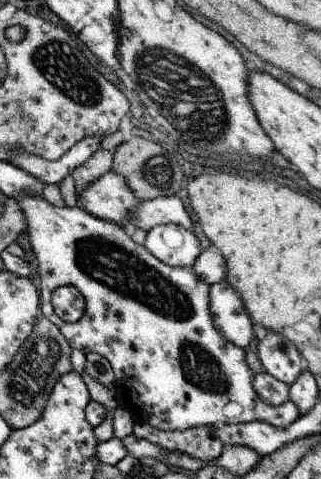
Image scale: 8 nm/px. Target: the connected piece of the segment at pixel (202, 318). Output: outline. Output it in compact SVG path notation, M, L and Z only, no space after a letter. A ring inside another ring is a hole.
M23 191L17 198L17 204L22 210L26 228L25 238L29 243L29 249L35 255L37 260L37 276L33 277L36 282L39 297L39 314L47 318L51 324L54 324L59 332L66 338L71 349L80 350L83 354L88 352L96 352L100 357L106 358L109 366L113 369L114 382L112 390L114 399L118 410L129 413L133 423L145 423L153 428L164 431L182 431L194 426L213 427L220 426L227 423L246 423L249 421L260 420L272 424L274 427L283 428L290 425L300 415L298 406L293 402L287 400L279 406L271 406L265 404L256 394L252 387L252 378L255 376L248 369L247 363L244 359L244 352L239 347L233 346L227 342L213 326L212 318L208 309L208 292L209 287L207 283L197 278L197 275L191 268L187 267L170 267L157 260L143 245L138 245L131 240L129 231L117 225L102 221L87 214L83 209L73 206L56 207L45 201L43 197L34 195L31 191L26 193ZM59 287L73 287L76 288L81 296L84 298L84 313L79 320L74 323L66 323L60 319L53 312L50 301L50 294Z

